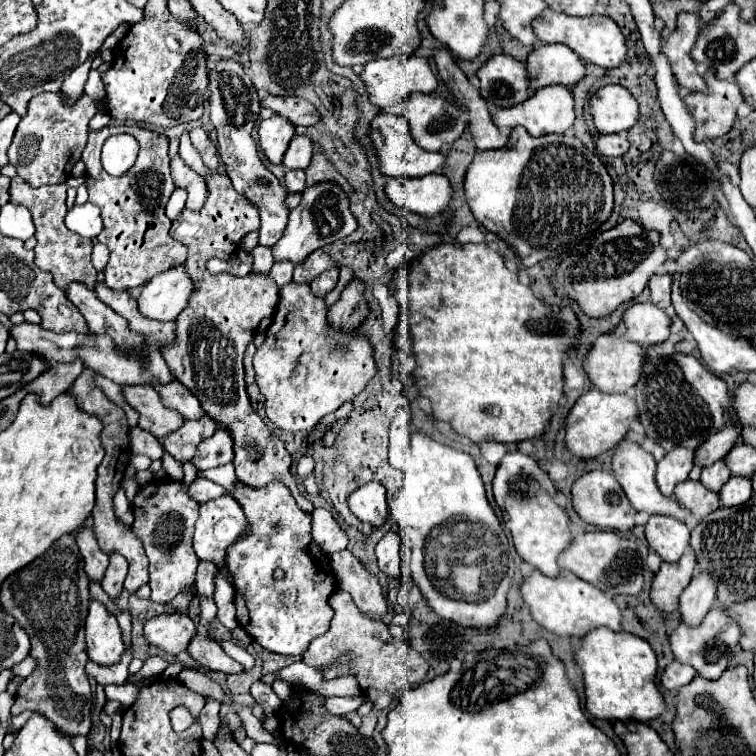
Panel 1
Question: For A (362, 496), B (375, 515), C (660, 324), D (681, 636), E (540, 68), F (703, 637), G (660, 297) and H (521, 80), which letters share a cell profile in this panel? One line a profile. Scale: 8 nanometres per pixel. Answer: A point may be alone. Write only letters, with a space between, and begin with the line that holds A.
A B
C
D F
E
G
H

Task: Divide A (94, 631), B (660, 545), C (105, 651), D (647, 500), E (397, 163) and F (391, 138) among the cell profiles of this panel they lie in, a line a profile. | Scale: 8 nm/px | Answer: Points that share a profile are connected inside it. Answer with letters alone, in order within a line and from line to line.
A C
B
D
E F

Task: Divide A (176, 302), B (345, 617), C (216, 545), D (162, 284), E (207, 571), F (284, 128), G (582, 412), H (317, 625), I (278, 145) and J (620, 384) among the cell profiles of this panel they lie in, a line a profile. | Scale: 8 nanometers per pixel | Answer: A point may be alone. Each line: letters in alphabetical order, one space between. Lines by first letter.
A D
B
C
E
F I
G
H
J

